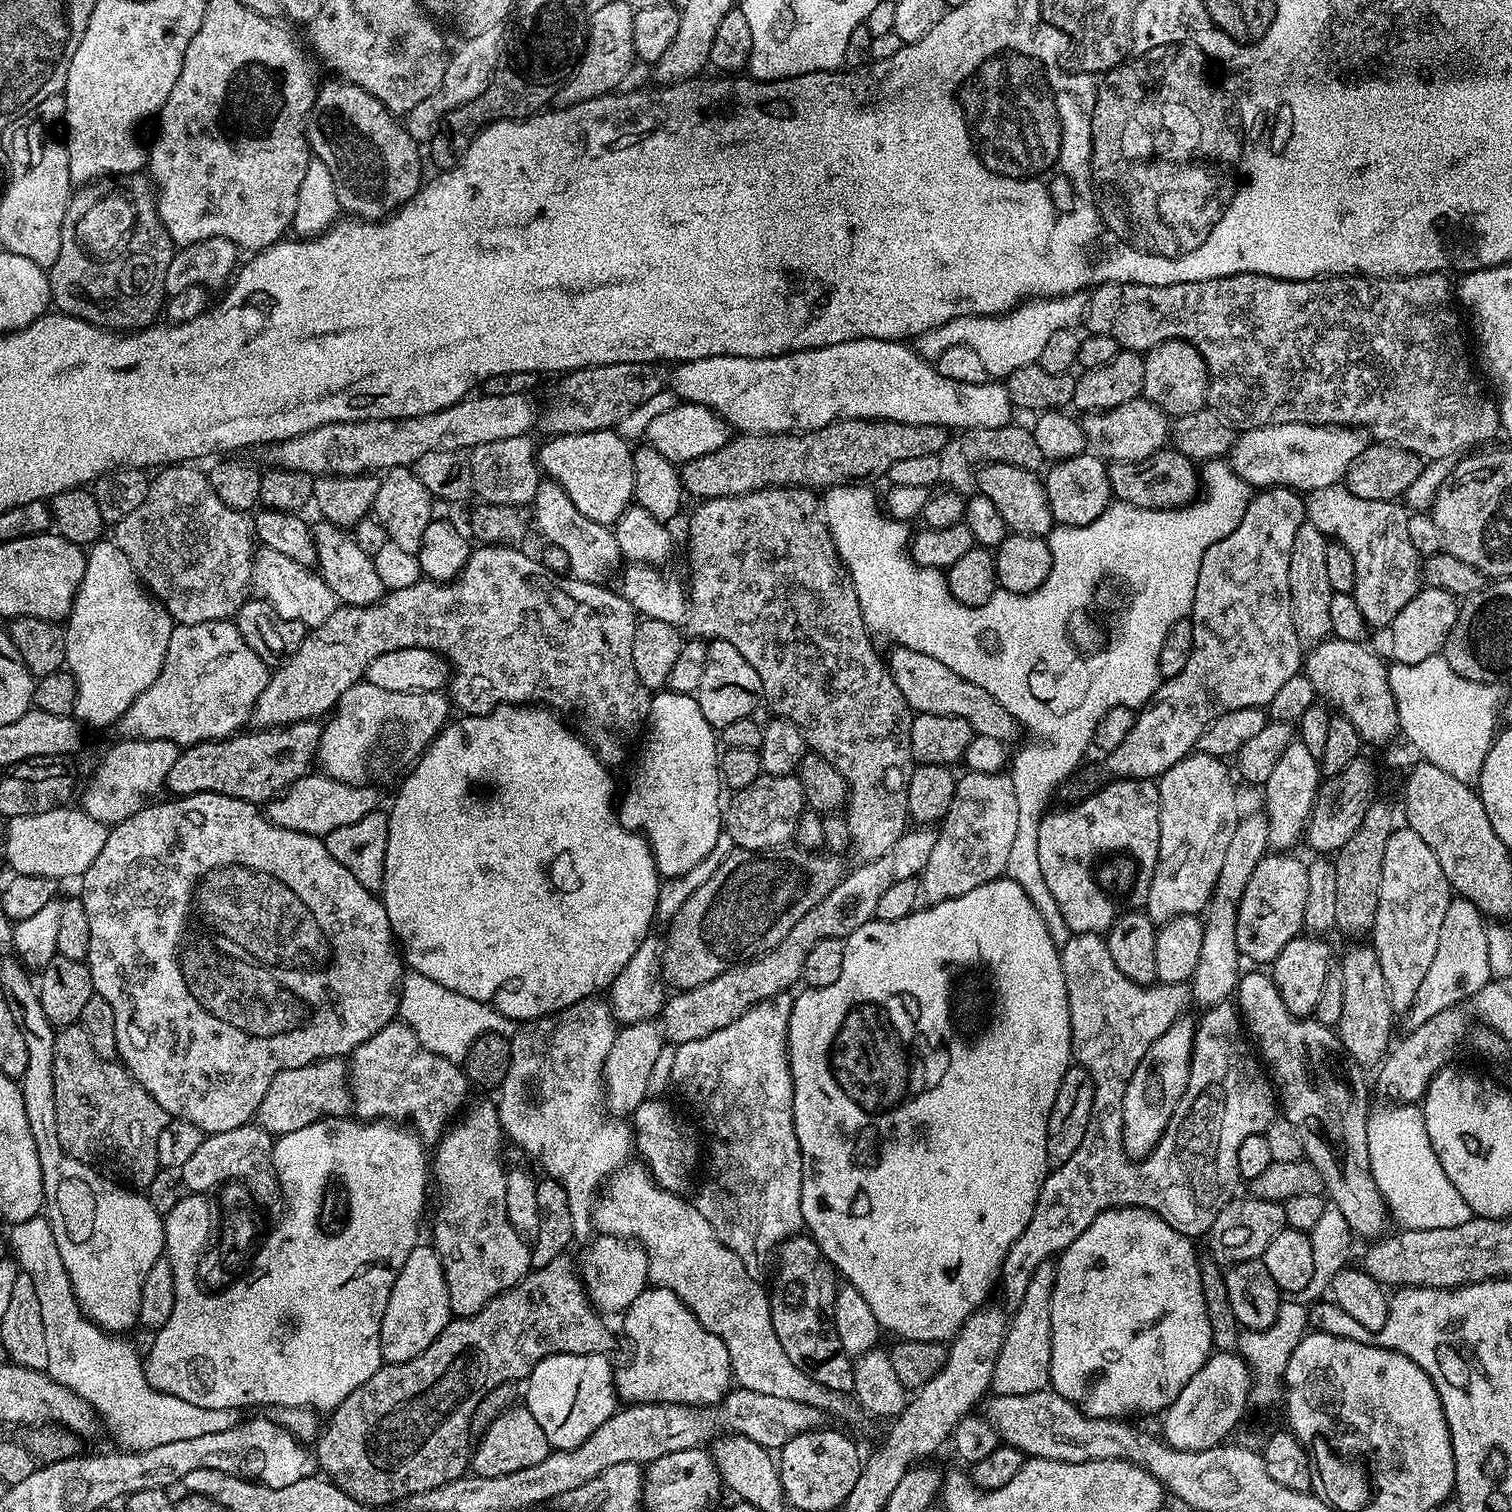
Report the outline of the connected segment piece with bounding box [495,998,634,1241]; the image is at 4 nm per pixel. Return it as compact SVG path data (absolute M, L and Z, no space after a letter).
M604 998L579 1000L561 1012L551 1012L548 1016L521 1023L510 1038L510 1070L498 1089L500 1100L495 1101L505 1137L517 1140L526 1151L540 1156L541 1166L548 1171L545 1173L566 1190L577 1241L587 1241L593 1235L592 1210L596 1207L598 1193L612 1173L629 1163L628 1151L631 1153L634 1148L633 1129L623 1119L606 1111L604 1063L610 1054L610 1046L614 1046L617 1031L616 1019Z

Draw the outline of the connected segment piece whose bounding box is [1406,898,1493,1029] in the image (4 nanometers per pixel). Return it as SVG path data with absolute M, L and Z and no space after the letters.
M1453 898L1446 910L1446 918L1442 918L1442 931L1438 934L1438 951L1434 954L1434 962L1430 962L1430 970L1426 970L1426 978L1422 978L1422 986L1418 986L1418 994L1407 1010L1407 1027L1417 1028L1422 1026L1422 1022L1434 1018L1434 1014L1442 1014L1442 1010L1463 1005L1491 979L1493 974L1488 961L1485 917L1471 900Z

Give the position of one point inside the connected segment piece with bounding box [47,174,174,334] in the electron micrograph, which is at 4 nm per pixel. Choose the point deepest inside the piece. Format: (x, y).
(123, 298)

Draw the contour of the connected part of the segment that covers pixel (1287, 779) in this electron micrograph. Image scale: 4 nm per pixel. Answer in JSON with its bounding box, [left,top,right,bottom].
[1263,739,1322,850]

